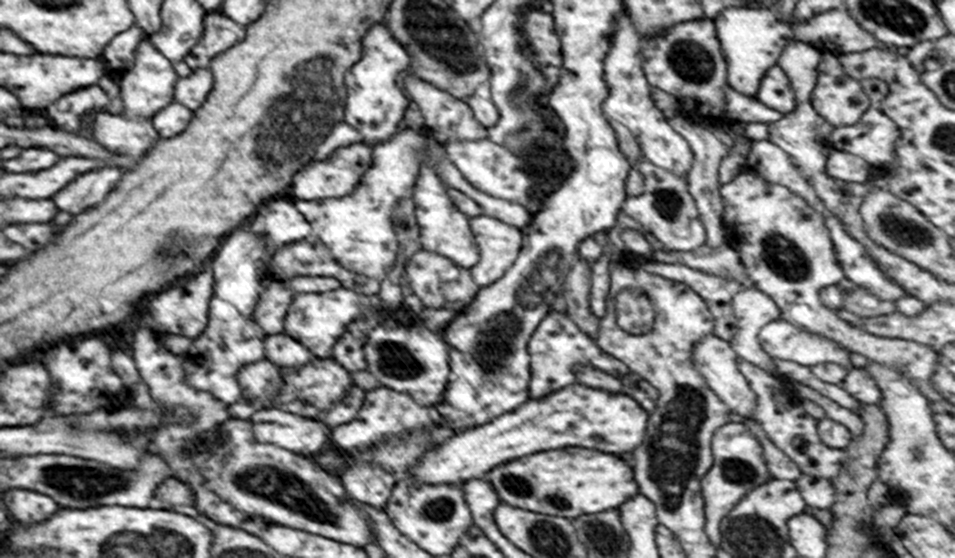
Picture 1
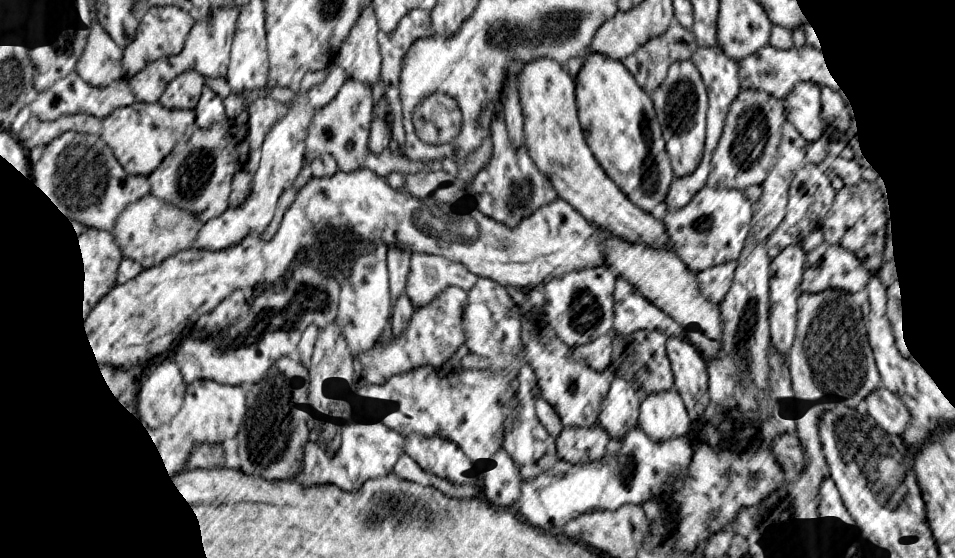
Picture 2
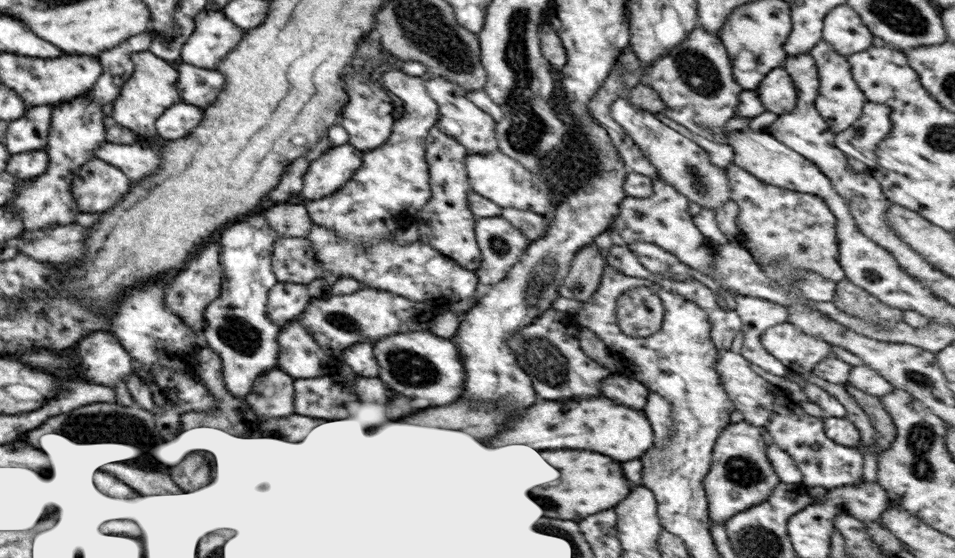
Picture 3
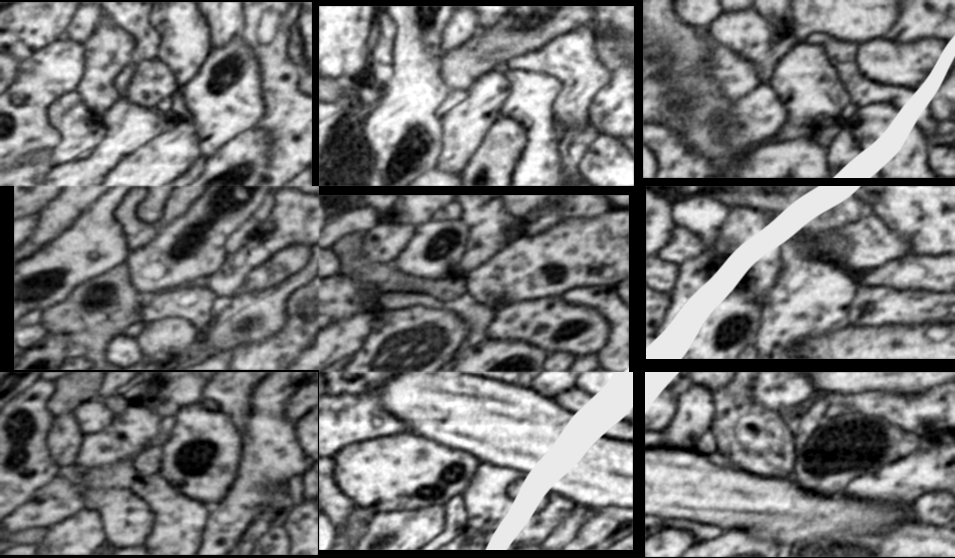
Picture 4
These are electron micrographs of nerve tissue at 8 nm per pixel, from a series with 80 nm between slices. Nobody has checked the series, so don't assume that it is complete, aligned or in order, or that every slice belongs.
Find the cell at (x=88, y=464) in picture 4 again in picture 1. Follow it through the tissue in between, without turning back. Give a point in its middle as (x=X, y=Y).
(x=789, y=426)

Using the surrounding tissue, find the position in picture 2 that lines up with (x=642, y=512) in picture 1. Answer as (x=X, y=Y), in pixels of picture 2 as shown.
(x=612, y=34)

